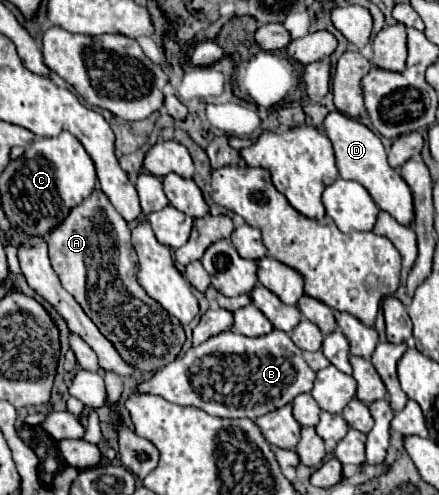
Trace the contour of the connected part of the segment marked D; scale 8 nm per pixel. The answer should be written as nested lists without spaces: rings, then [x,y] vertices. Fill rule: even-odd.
[[[332,111],[326,115],[324,131],[334,145],[338,175],[342,179],[352,179],[352,181],[358,181],[360,185],[364,185],[368,189],[368,193],[372,195],[374,203],[382,211],[390,213],[396,221],[400,221],[400,225],[410,227],[412,225],[412,191],[408,189],[408,185],[400,177],[400,173],[388,165],[386,149],[382,145],[380,137],[374,131],[370,131],[364,123],[360,123],[358,119],[352,119],[340,111]]]

